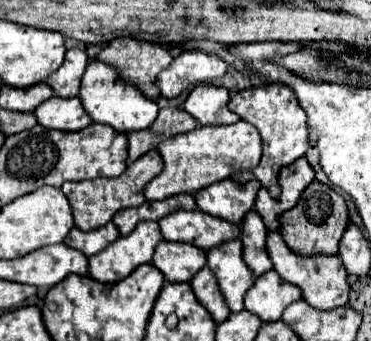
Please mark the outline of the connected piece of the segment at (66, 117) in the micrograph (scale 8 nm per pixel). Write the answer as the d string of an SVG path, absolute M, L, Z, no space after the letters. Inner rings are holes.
M52 96L46 100L46 104L42 104L42 108L36 108L34 114L38 118L38 124L54 130L82 130L92 122L80 98Z

